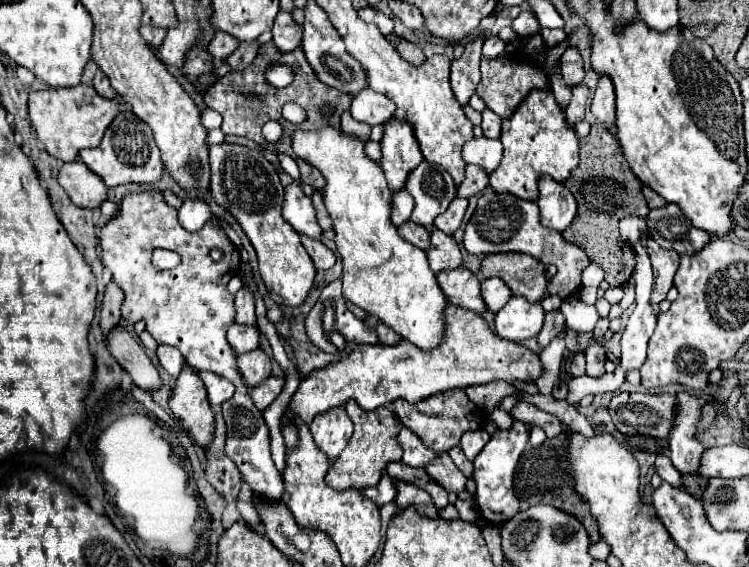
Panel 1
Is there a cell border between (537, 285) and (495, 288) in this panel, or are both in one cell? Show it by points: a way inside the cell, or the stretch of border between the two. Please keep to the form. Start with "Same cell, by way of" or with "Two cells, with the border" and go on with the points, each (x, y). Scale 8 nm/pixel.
Two cells, with the border (485, 278), (491, 278), (496, 276), (499, 277), (499, 279), (502, 279), (507, 284), (507, 287), (511, 289), (512, 296)

